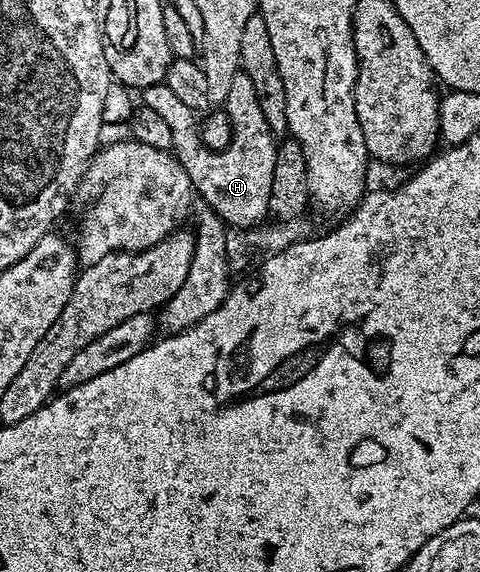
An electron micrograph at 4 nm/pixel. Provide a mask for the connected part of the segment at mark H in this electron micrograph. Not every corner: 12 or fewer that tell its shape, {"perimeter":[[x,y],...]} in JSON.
{"perimeter":[[251,76],[223,108],[229,147],[201,142],[198,115],[169,86],[144,106],[171,127],[172,153],[229,228],[269,214],[279,142]]}

